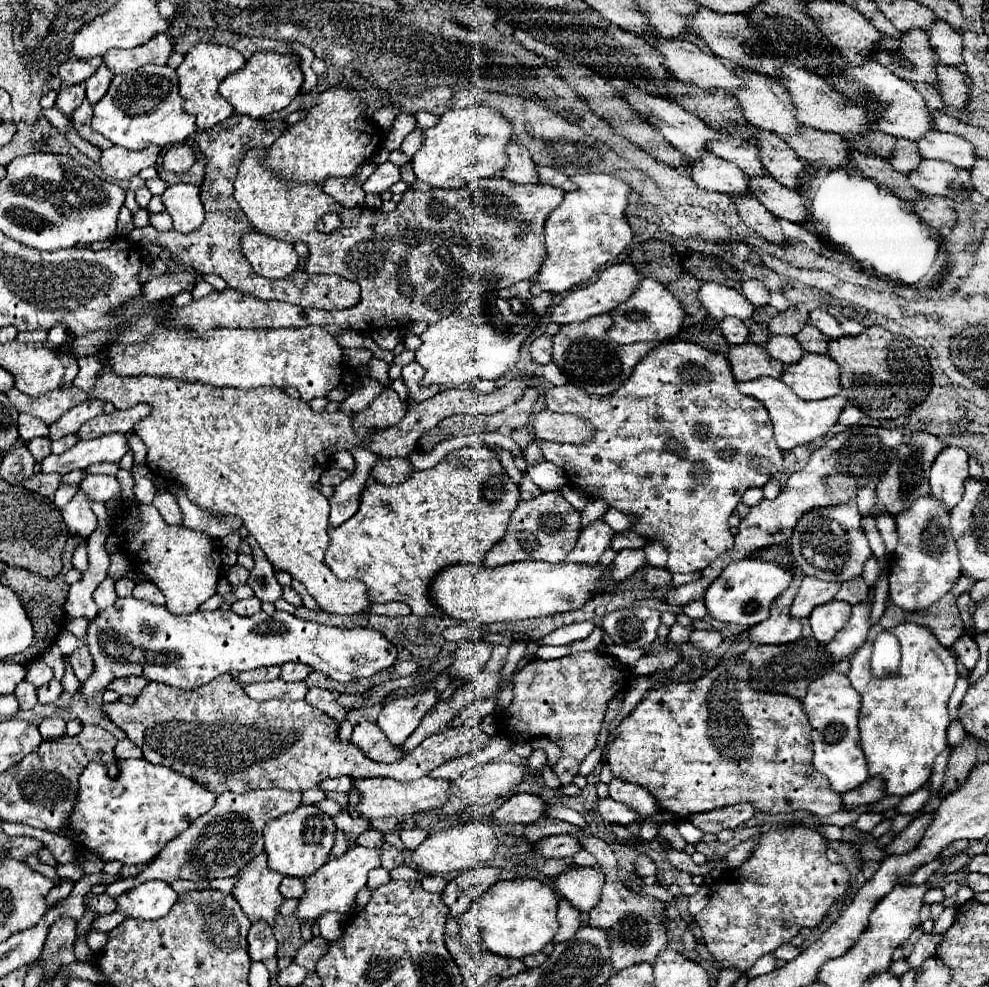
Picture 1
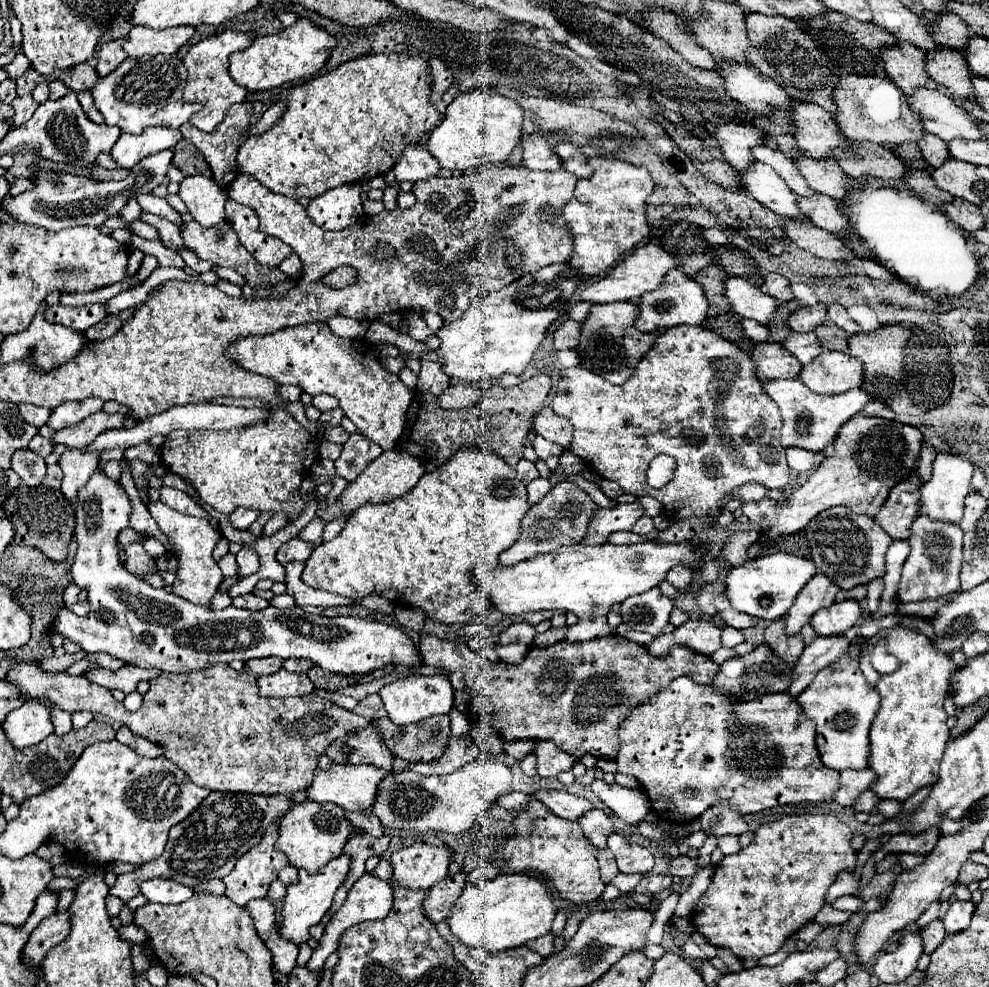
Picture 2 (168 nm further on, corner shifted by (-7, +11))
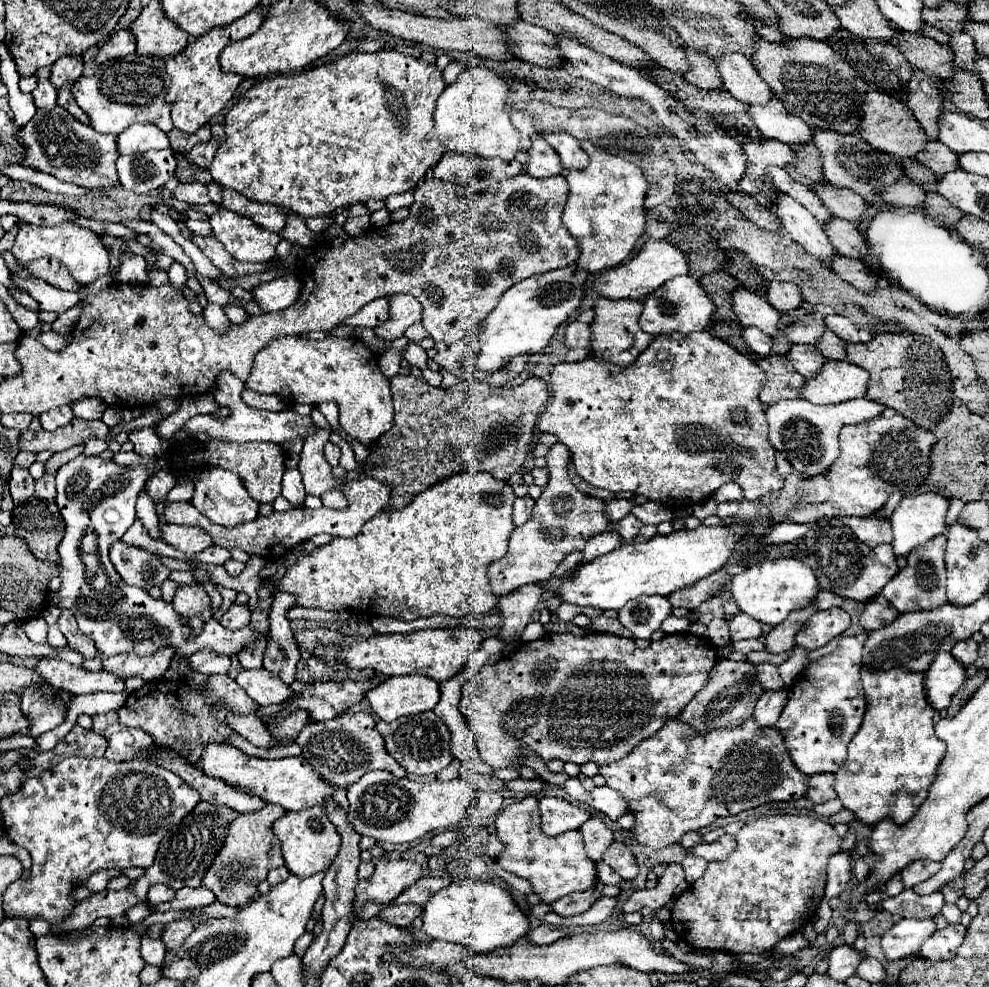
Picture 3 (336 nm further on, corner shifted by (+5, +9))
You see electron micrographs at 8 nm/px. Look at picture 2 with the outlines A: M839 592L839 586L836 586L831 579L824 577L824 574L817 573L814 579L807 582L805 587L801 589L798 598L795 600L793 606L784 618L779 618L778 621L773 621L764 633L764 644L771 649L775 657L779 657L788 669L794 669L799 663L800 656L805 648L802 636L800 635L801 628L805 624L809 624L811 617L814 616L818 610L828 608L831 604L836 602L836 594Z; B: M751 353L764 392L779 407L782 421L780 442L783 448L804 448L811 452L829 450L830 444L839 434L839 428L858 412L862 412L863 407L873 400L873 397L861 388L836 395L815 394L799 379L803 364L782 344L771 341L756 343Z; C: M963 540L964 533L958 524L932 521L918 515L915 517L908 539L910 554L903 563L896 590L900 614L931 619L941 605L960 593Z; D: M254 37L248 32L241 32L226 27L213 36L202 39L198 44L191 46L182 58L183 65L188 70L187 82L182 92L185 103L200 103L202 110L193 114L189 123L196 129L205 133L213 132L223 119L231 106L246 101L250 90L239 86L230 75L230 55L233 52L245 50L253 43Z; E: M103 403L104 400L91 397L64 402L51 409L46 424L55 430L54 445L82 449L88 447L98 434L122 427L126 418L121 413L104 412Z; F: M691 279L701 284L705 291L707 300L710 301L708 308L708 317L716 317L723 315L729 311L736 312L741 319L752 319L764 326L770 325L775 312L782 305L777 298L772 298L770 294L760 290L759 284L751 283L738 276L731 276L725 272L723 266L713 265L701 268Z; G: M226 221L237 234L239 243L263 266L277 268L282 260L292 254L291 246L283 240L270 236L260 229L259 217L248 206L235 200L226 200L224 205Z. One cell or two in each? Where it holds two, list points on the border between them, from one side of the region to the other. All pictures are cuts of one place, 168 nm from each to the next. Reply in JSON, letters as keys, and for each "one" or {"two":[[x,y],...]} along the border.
{"A":{"two":[[784,618],[783,631],[788,636],[799,634]]},"B":{"two":[[798,379],[778,378],[762,383]]},"C":{"two":[[959,591],[957,590],[948,596],[938,597],[933,600],[900,601],[898,603]]},"D":"one","E":{"two":[[102,409],[91,413],[81,421],[55,431]]},"F":{"two":[[730,277],[725,281],[725,294],[732,310]]},"G":"one"}

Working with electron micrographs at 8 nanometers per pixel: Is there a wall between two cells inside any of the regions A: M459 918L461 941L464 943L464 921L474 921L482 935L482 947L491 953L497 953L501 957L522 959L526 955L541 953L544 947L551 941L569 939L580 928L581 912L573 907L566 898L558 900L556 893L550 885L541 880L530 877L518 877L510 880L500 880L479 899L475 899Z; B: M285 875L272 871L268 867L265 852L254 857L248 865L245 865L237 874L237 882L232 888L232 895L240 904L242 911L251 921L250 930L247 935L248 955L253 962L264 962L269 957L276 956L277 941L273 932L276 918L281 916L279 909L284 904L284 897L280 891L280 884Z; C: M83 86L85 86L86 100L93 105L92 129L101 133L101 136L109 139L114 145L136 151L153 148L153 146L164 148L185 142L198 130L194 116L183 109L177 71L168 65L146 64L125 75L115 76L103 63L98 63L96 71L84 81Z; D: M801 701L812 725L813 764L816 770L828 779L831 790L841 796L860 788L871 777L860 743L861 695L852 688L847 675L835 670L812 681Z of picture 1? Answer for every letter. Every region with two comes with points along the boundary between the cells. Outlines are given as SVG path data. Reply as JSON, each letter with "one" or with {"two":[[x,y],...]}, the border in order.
{"A":{"two":[[559,900],[556,911],[559,927],[554,935],[556,939]]},"B":{"two":[[251,924],[255,920],[262,919],[272,928]]},"C":{"two":[[115,76],[109,82],[105,94],[93,105]]},"D":"one"}

